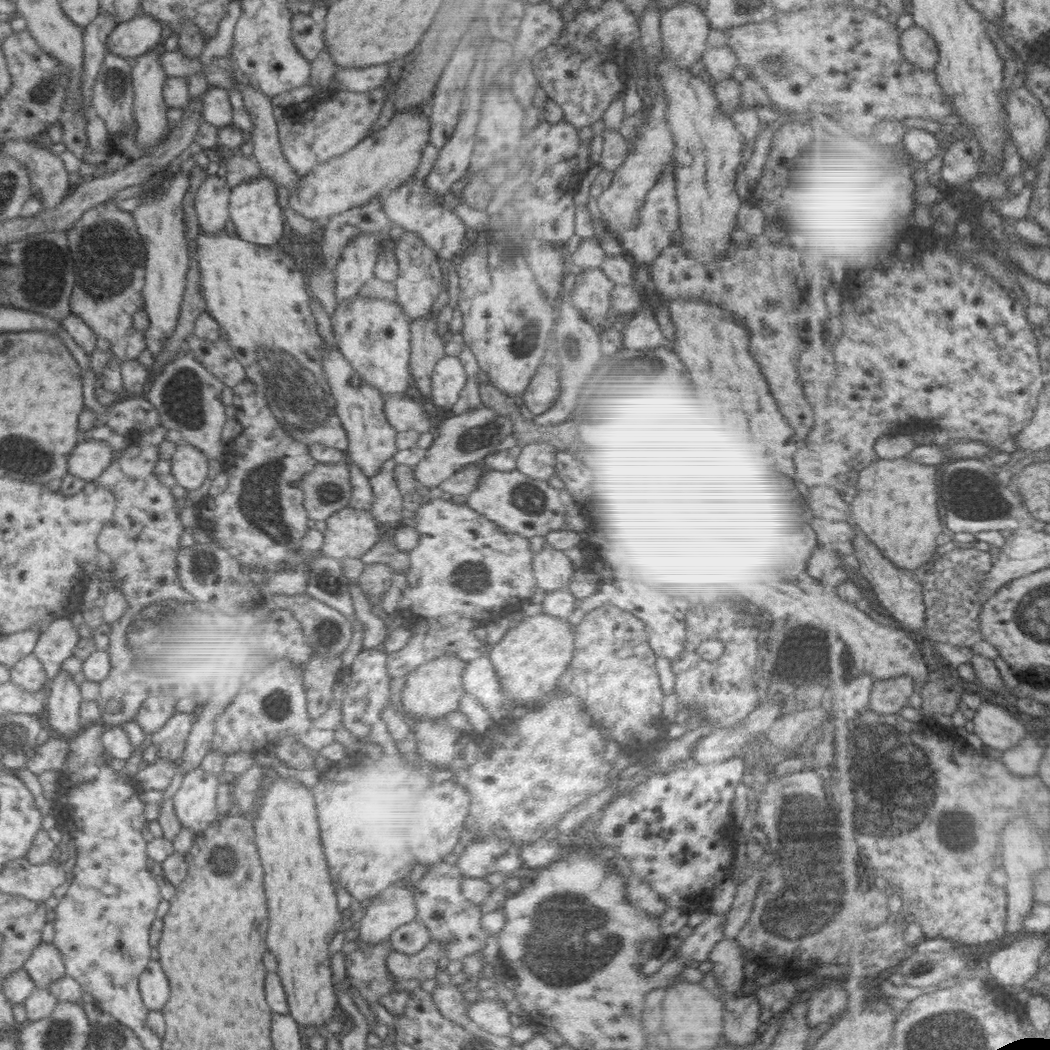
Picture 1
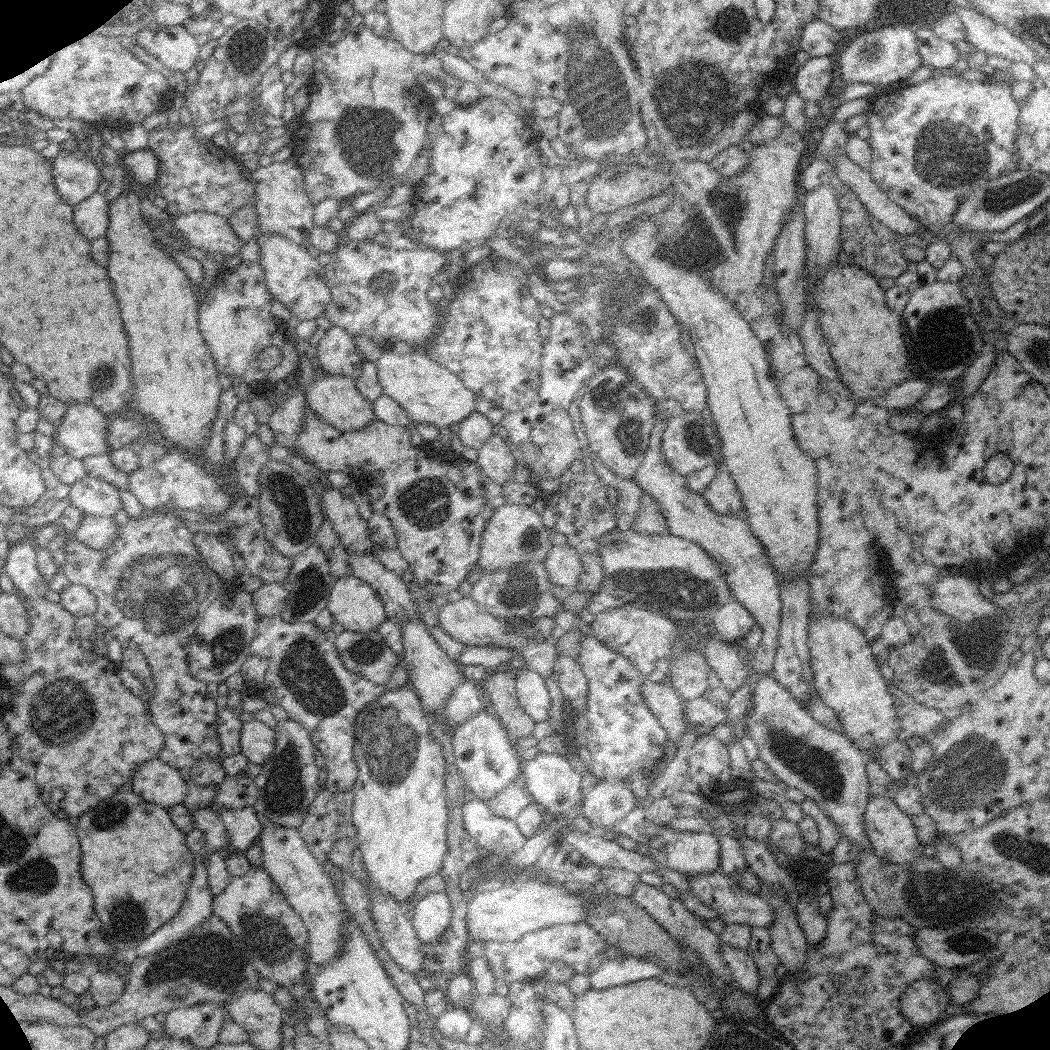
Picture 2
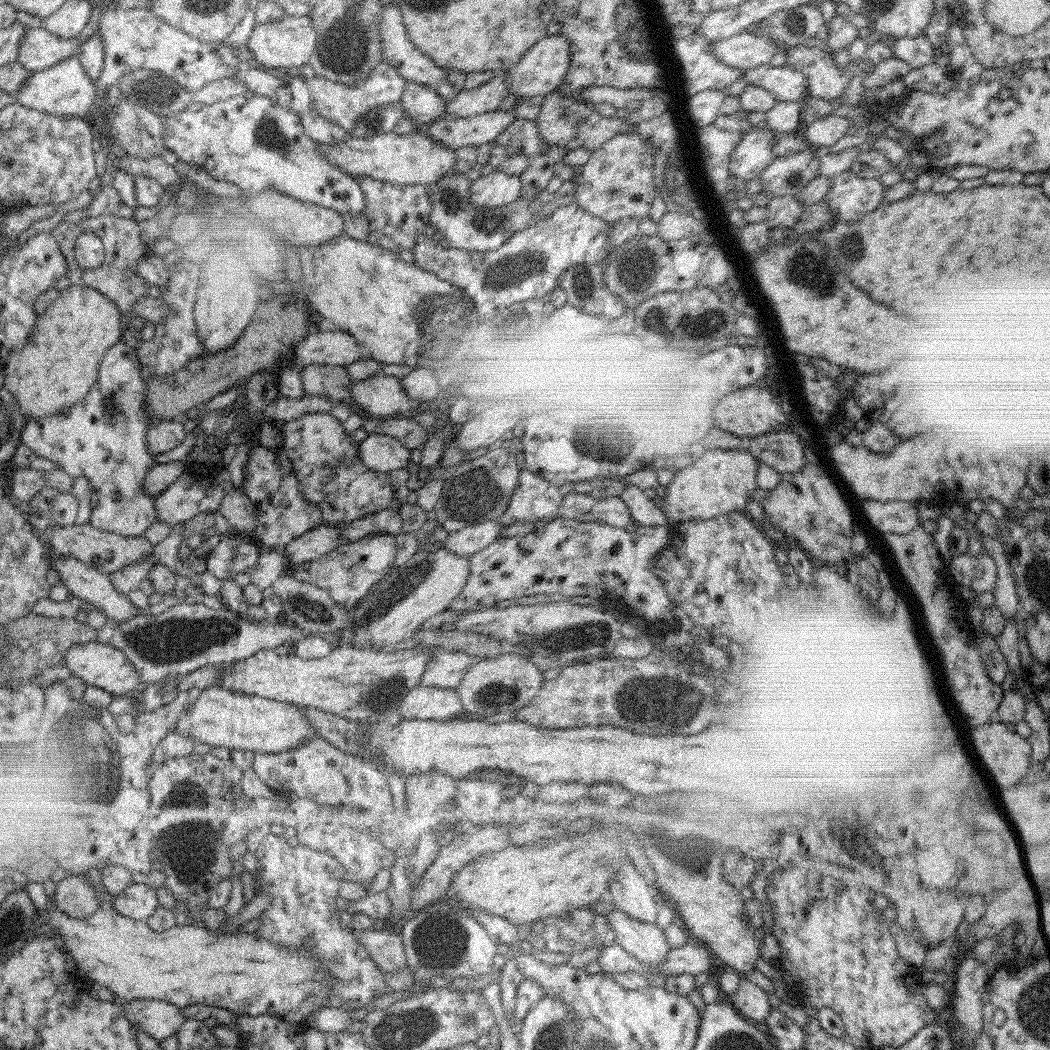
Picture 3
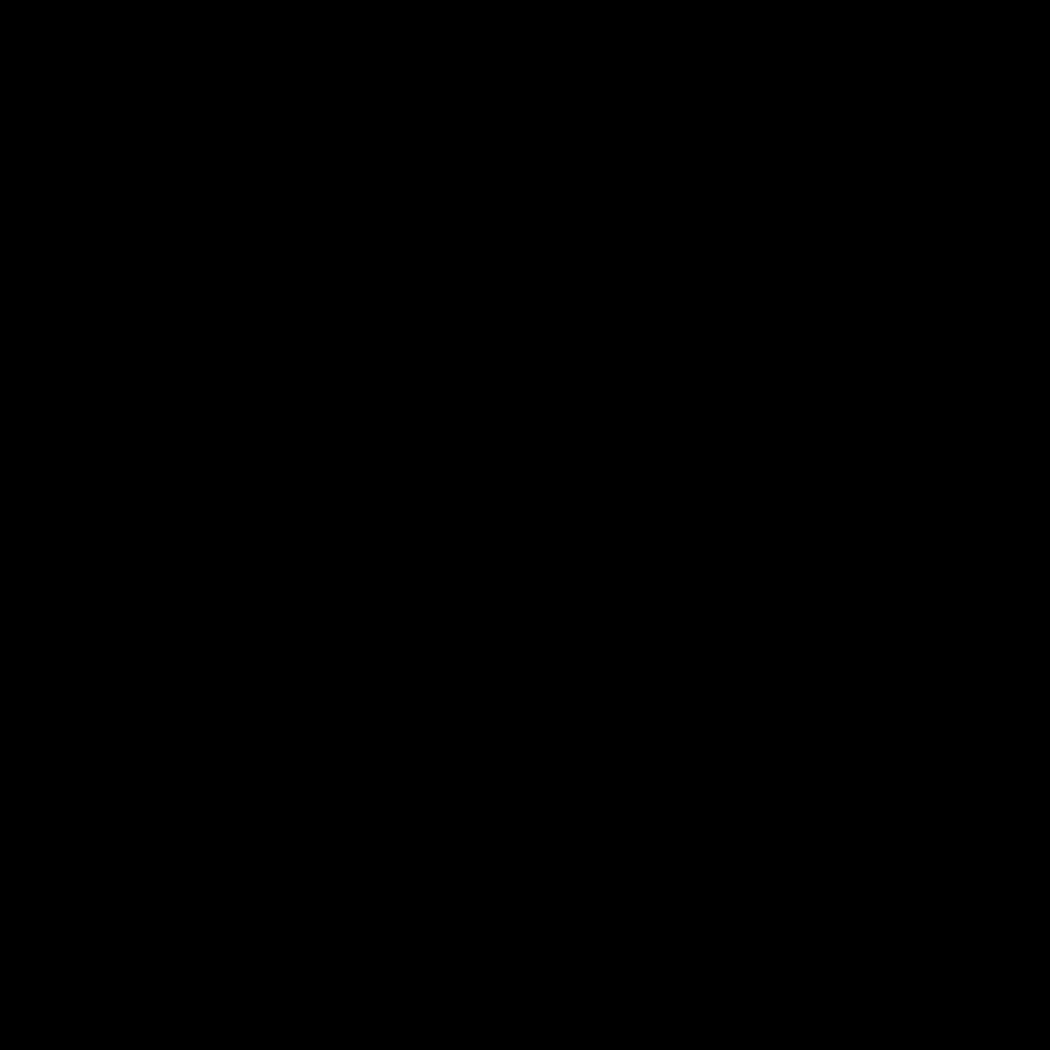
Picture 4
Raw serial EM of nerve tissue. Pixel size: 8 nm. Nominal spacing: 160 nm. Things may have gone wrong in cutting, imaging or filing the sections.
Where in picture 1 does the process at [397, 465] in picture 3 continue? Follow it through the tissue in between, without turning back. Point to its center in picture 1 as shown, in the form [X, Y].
[446, 378]

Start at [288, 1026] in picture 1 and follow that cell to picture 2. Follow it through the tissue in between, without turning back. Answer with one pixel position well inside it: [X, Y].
[75, 177]

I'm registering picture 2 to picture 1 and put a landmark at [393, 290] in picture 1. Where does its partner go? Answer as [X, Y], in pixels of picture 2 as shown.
[534, 799]

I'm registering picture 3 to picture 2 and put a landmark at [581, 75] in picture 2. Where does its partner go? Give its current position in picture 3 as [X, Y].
[881, 840]

